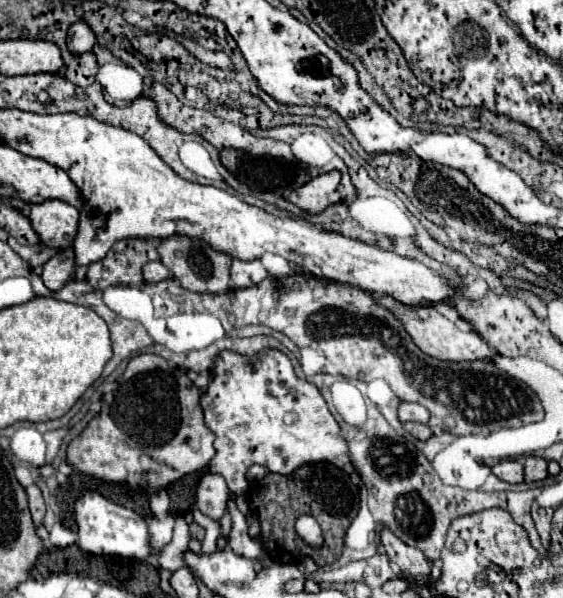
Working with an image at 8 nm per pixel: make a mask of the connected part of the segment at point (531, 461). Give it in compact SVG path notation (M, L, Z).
M527 456L525 458L525 482L537 482L547 478L547 460L537 458L537 456Z

